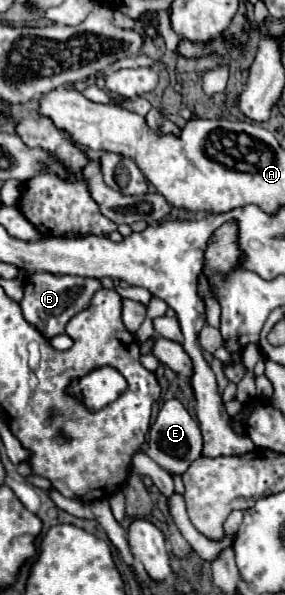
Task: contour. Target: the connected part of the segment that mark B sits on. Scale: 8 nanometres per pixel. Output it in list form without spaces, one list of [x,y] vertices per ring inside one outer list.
[[[32,273],[26,279],[24,287],[24,299],[20,303],[24,319],[34,325],[44,337],[54,337],[64,333],[66,323],[88,305],[92,299],[92,293],[100,289],[100,281],[92,277],[78,277],[78,275],[52,275],[52,273]]]

